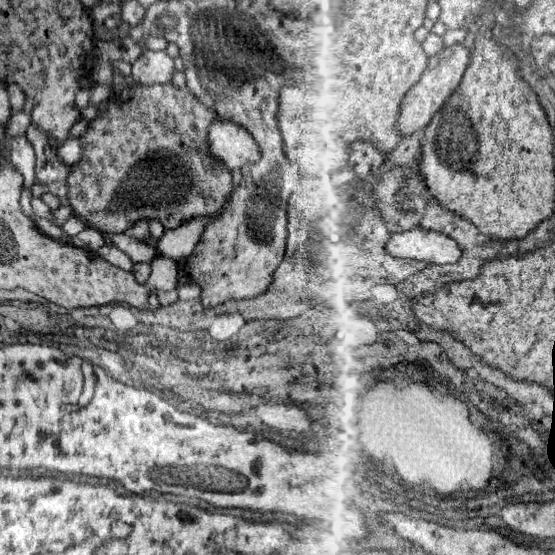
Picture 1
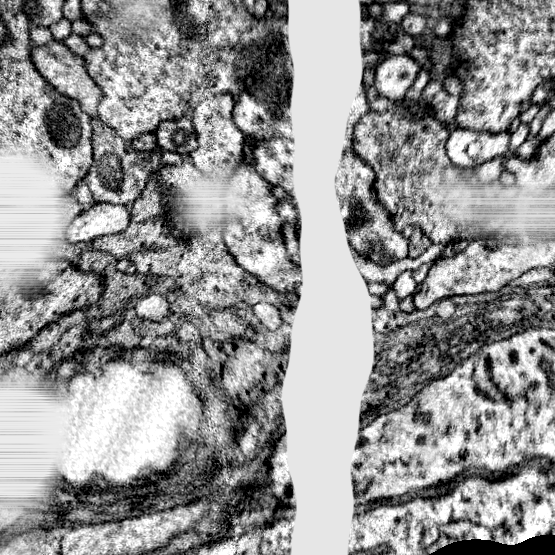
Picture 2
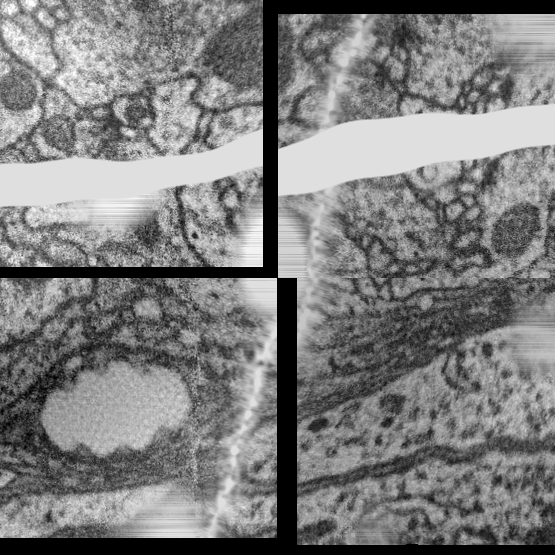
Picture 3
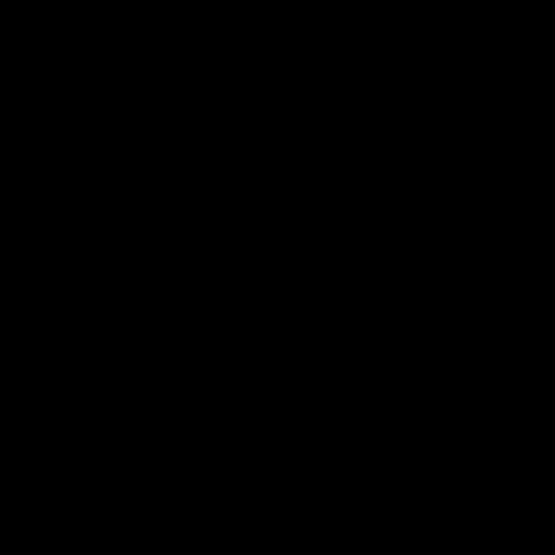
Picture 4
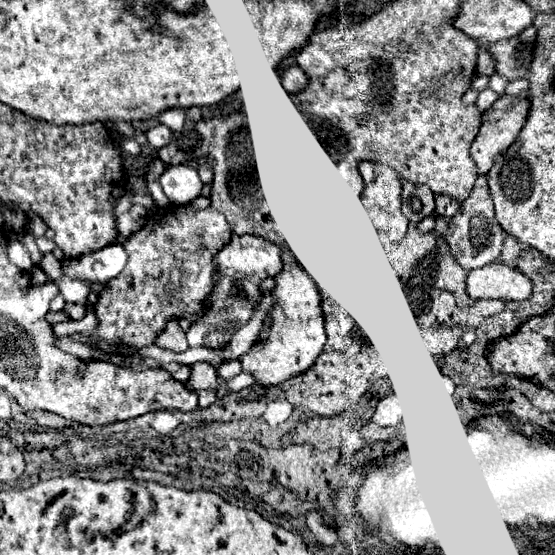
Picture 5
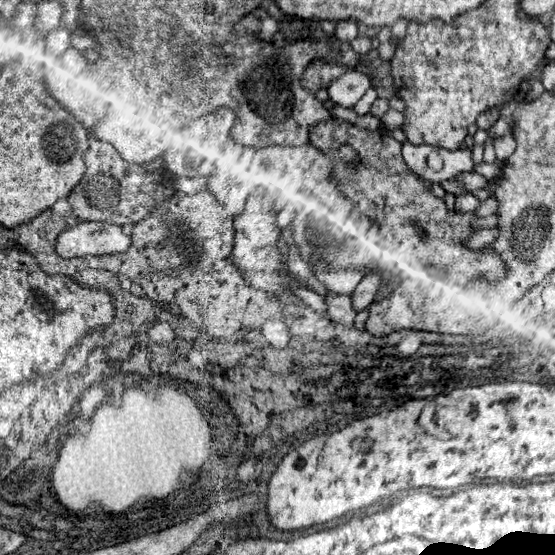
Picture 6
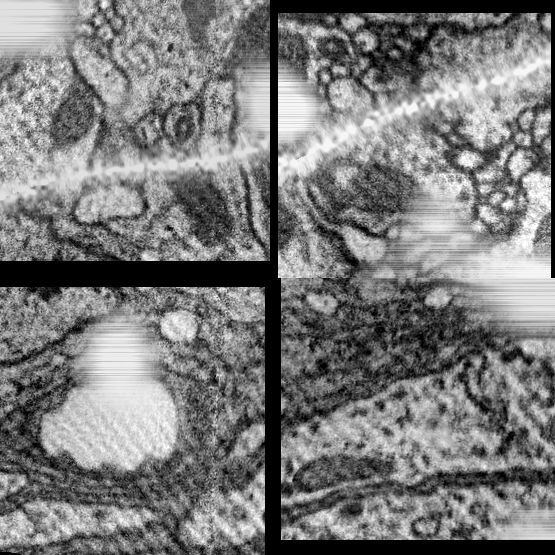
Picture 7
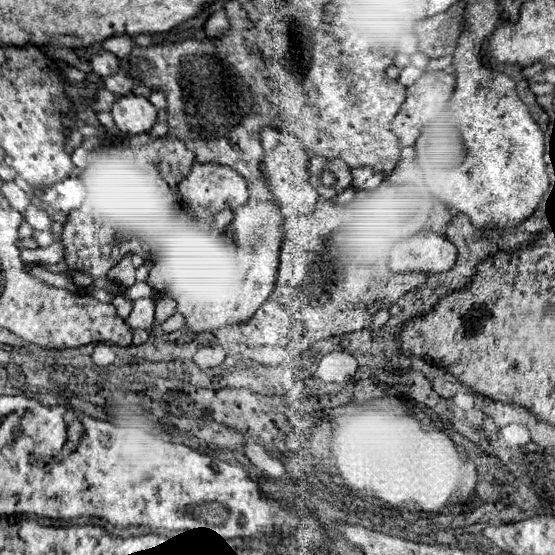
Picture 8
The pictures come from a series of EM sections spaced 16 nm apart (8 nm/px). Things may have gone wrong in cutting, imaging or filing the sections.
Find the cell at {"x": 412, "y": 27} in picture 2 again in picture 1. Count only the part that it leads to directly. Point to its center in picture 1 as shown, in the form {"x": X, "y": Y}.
{"x": 131, "y": 12}

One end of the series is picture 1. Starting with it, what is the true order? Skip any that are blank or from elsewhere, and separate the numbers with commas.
1, 7, 8, 5, 2, 3, 6

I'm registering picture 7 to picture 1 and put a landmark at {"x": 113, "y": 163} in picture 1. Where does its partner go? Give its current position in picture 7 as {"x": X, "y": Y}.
{"x": 426, "y": 170}

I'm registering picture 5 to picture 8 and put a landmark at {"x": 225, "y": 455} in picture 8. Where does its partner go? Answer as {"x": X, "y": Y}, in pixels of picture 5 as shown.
{"x": 289, "y": 523}

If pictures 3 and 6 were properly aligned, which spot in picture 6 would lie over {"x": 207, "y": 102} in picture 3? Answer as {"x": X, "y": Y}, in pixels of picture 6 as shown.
{"x": 246, "y": 140}

